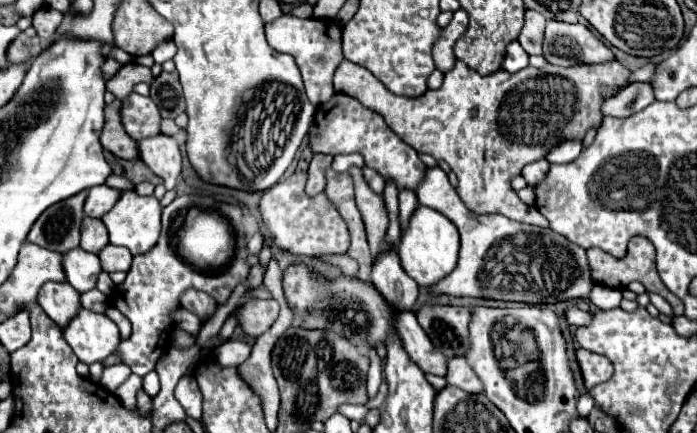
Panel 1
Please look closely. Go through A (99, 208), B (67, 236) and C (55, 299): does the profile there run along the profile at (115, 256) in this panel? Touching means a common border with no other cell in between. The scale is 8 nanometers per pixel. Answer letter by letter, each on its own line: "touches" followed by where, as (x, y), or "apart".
A: apart
B: apart
C: apart

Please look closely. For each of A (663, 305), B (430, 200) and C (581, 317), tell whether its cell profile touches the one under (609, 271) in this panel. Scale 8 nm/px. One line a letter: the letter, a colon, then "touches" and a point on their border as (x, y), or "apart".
A: touches (666, 300)
B: touches (589, 267)
C: apart

